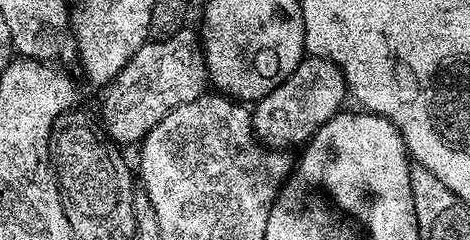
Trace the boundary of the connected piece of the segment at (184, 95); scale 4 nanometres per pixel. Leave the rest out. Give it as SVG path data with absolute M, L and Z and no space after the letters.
M184 28L176 32L176 36L146 41L136 56L128 60L126 67L105 87L101 125L111 142L138 144L149 130L168 116L168 112L196 100L207 90L206 57L202 54L199 35Z

